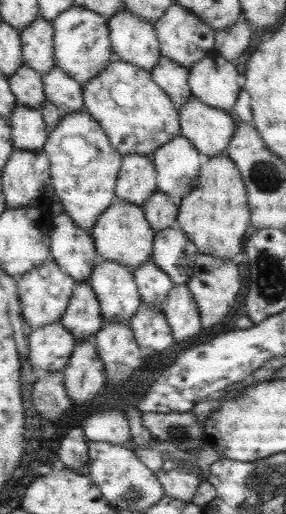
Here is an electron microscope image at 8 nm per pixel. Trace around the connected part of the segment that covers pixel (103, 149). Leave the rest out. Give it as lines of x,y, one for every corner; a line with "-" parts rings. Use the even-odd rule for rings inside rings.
83,109
64,113
53,131
47,134
42,150
48,158
49,184
53,187
53,193
58,196
63,211
80,229
90,232
96,218
115,199
113,189
121,164
121,155
110,147
99,124

